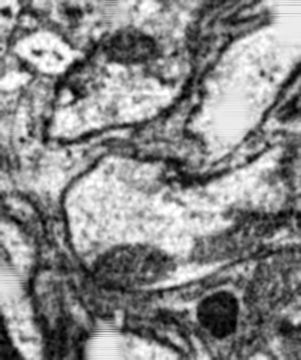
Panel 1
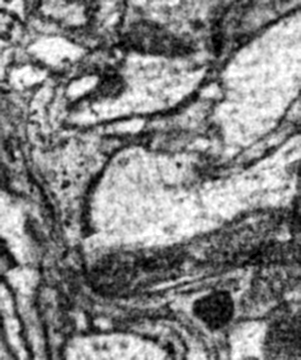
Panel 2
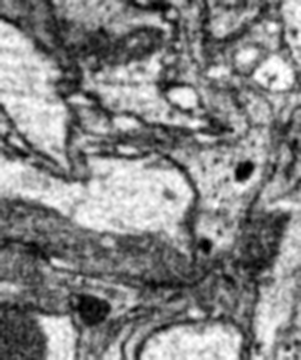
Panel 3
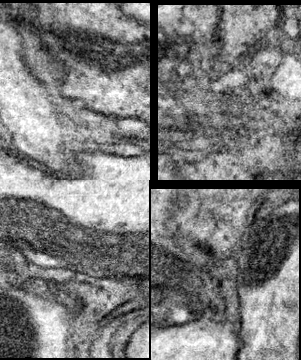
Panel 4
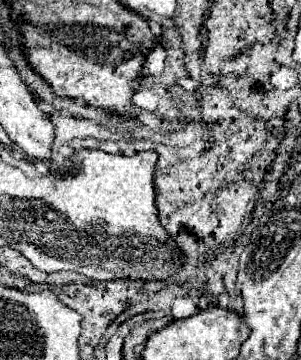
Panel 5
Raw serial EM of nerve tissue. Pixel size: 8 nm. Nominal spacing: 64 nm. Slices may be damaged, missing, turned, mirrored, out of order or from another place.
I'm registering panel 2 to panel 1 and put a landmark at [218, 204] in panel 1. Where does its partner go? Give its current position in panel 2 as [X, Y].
[210, 208]

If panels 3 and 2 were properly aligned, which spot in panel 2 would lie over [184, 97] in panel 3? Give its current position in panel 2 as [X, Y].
[116, 88]

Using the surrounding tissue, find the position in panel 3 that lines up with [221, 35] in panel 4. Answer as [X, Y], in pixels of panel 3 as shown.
[204, 26]

